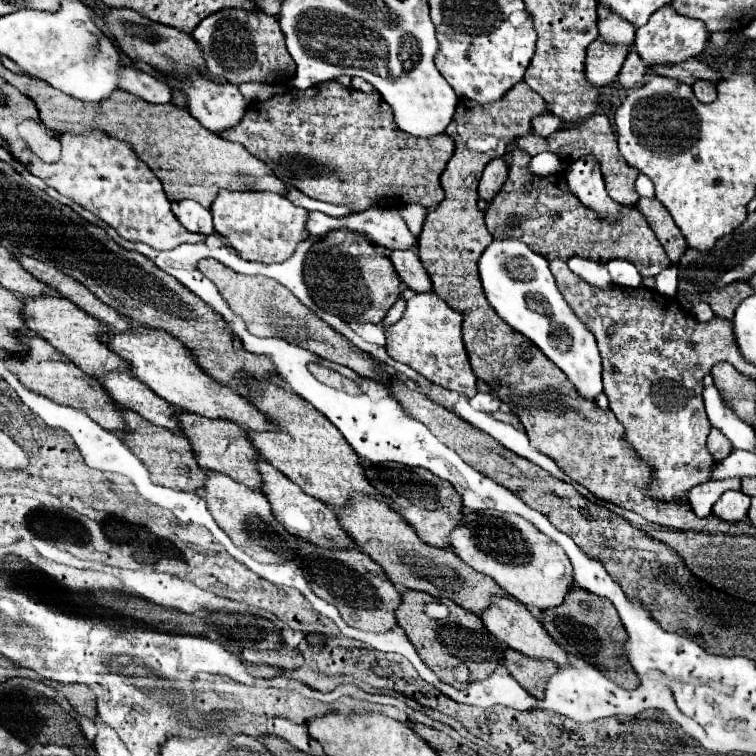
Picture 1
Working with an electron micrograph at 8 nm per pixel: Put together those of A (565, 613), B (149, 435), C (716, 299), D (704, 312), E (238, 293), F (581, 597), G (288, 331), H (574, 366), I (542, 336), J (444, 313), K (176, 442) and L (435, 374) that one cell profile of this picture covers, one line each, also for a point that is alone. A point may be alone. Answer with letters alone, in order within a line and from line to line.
A F
B K
C
D
E G
H I
J L

